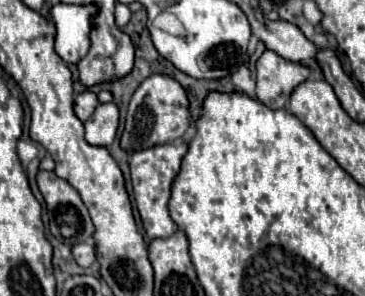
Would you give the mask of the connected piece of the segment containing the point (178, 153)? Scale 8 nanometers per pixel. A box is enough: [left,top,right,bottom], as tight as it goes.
[129,141,187,239]

